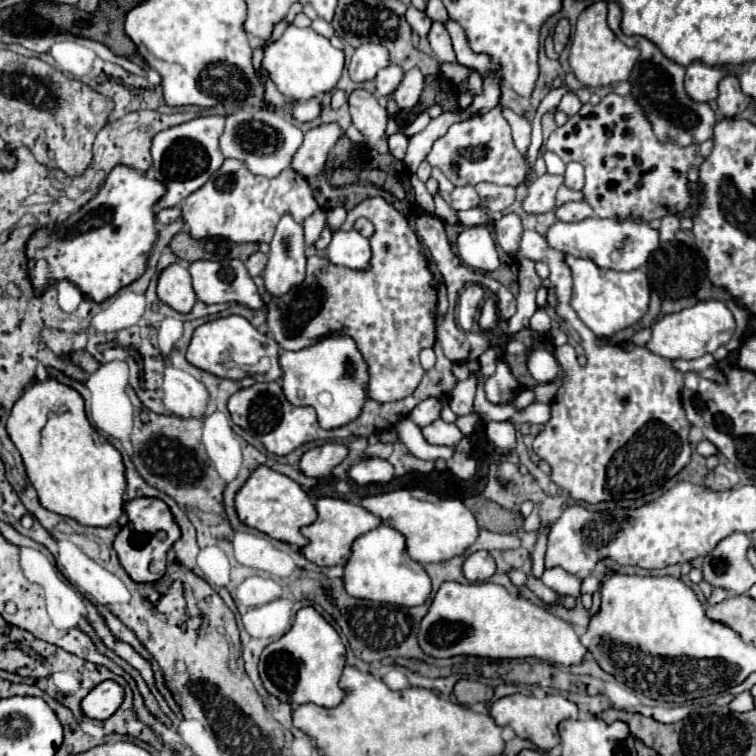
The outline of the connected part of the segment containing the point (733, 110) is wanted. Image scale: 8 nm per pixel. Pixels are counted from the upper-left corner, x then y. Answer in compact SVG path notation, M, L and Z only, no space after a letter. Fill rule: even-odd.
M726 77L720 83L720 97L718 97L718 111L724 117L736 117L752 103L752 97L746 97L740 89L736 77Z

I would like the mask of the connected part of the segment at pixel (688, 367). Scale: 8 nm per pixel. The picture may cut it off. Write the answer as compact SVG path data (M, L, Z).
M710 353L704 355L704 357L698 357L694 361L684 361L684 359L674 361L674 367L682 369L682 371L702 371L702 369L706 369L710 365L714 365L714 357Z

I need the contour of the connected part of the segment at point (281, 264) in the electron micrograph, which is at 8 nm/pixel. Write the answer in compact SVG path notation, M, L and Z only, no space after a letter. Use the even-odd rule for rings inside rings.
M284 213L274 239L270 241L268 263L264 267L264 283L272 295L284 295L290 287L304 281L306 255L302 225L296 223L290 213Z

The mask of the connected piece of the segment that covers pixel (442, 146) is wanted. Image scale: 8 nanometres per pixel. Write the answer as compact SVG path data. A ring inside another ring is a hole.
M500 107L470 121L454 123L448 133L434 143L426 161L432 167L438 167L454 185L478 185L480 181L490 181L496 185L518 187L526 179L526 159L516 149L510 125L502 117ZM454 163L458 163L458 167L454 167Z

